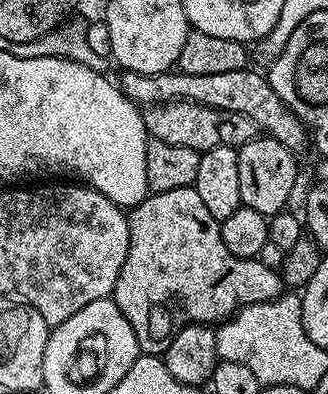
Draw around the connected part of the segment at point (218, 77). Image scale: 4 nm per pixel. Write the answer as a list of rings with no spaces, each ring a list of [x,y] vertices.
[[[246,68],[239,72],[223,72],[212,76],[191,76],[180,72],[166,72],[163,74],[131,74],[122,73],[119,78],[121,91],[136,102],[138,107],[148,108],[158,106],[161,102],[198,102],[216,110],[227,112],[243,112],[243,116],[255,120],[258,131],[268,137],[279,140],[288,150],[300,151],[300,146],[307,142],[305,123],[286,108],[283,100],[271,88],[268,77],[253,68]]]

